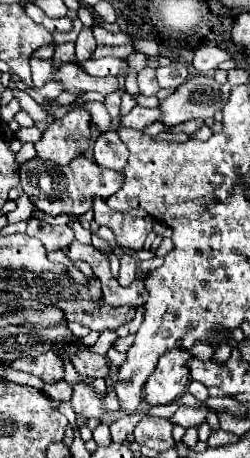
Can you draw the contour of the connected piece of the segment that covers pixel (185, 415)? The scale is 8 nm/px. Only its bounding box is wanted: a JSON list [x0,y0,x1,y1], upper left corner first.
[170,404,212,428]

